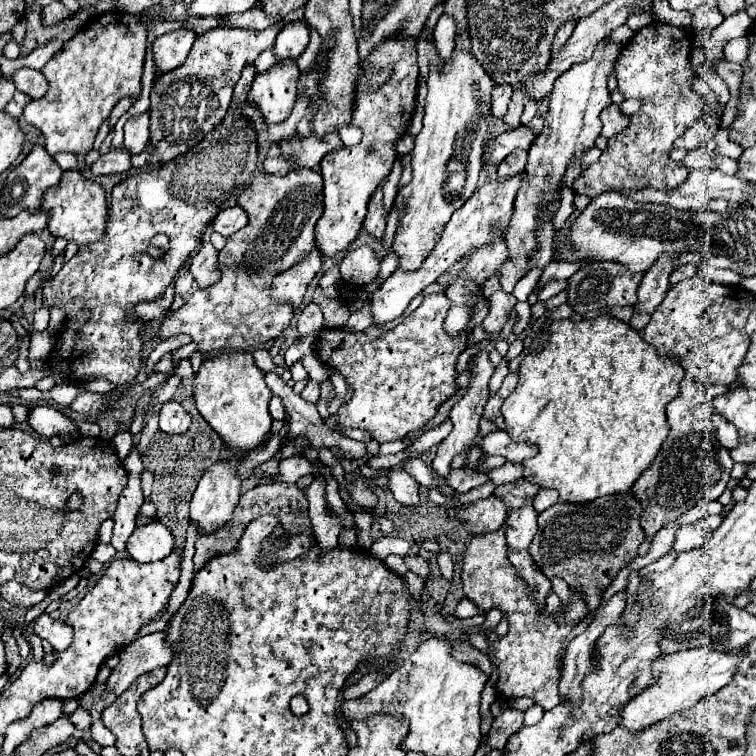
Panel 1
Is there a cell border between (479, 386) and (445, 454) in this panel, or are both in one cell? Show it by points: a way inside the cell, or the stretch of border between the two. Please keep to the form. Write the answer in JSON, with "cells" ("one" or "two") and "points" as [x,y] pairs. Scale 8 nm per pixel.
{"cells":"one","points":[[449,446]]}

